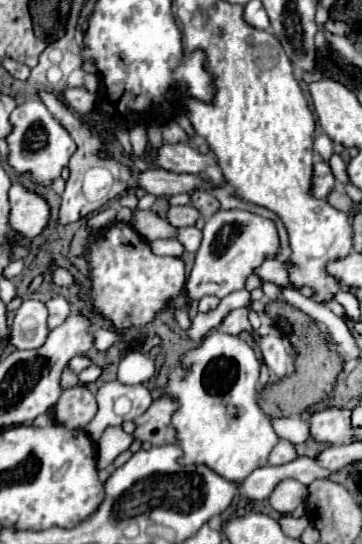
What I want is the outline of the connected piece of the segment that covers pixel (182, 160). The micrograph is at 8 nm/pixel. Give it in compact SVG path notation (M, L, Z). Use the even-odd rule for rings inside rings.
M162 143L152 151L152 155L156 167L174 173L202 173L208 163L214 163L214 157L200 155L186 143Z

